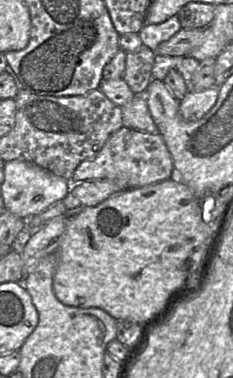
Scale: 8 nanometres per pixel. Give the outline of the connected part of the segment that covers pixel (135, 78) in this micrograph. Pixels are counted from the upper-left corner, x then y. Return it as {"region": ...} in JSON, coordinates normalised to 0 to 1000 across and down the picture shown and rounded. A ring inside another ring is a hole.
{"region":[[[618,116],[592,135],[545,140],[528,212],[579,251],[618,251],[657,209],[652,183],[665,151],[670,140]]]}

